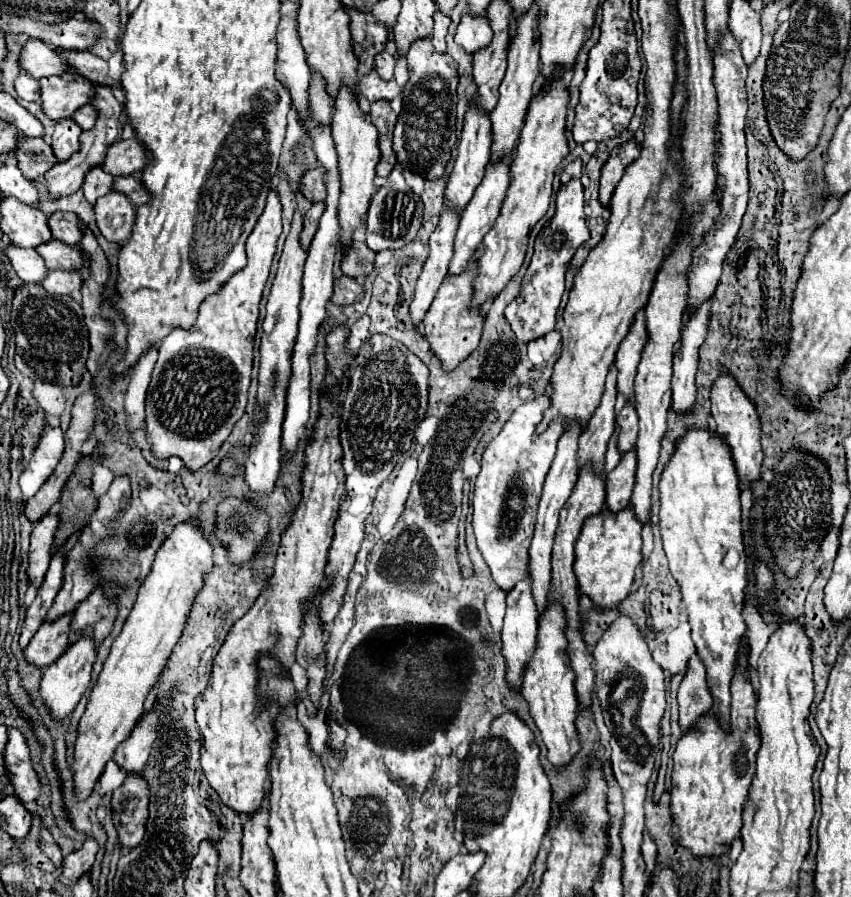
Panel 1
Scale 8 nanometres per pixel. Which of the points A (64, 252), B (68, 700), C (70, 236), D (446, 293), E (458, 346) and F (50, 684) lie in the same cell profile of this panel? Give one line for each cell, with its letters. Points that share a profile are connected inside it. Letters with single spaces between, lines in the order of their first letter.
A
B F
C
D E

